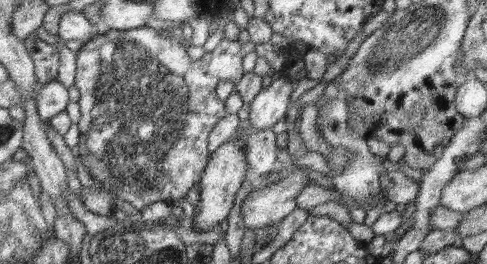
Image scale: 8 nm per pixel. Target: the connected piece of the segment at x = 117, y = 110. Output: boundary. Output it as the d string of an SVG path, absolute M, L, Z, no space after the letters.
M147 26L130 30L109 28L107 32L84 43L76 54L75 86L80 92L77 102L81 110L81 116L77 123L80 130L80 141L76 146L76 154L82 159L82 165L86 167L92 179L103 185L105 192L110 192L114 194L114 198L120 198L120 200L130 203L138 211L142 211L143 208L155 202L169 202L173 206L180 198L185 198L194 186L198 186L212 156L210 138L214 138L214 130L218 130L218 126L222 126L222 118L226 118L226 114L228 114L222 98L218 98L218 86L222 86L224 80L230 80L235 85L241 81L241 78L246 74L246 54L255 50L254 46L256 46L256 43L251 40L242 43L239 40L229 40L224 36L214 51L205 53L198 60L192 60L186 53L182 39L184 39L182 28L179 26L173 28L170 36L162 36L158 30Z

